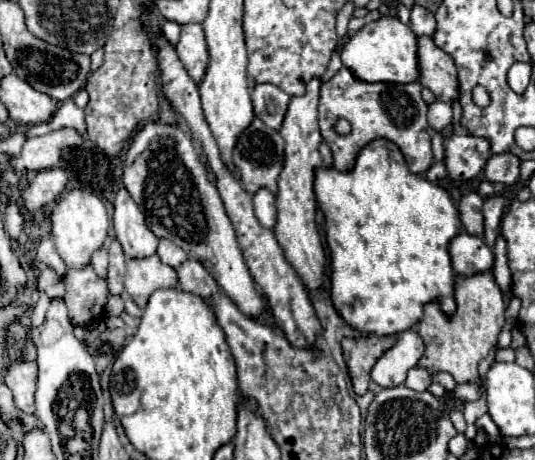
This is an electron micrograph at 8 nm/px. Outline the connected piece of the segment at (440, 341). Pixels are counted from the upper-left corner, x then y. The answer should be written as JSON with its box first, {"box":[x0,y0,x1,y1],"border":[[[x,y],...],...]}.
{"box":[418,273,504,383],"border":[[[480,273],[474,277],[456,277],[456,315],[448,317],[440,311],[438,303],[424,307],[424,319],[418,323],[418,335],[424,339],[426,351],[418,361],[418,367],[430,373],[450,373],[456,383],[476,383],[478,363],[498,343],[498,335],[504,327],[504,297],[500,287],[494,283],[492,273]]]}

